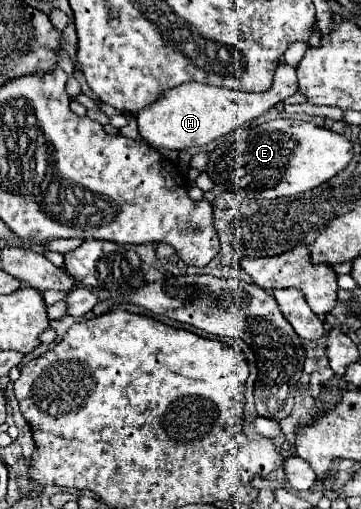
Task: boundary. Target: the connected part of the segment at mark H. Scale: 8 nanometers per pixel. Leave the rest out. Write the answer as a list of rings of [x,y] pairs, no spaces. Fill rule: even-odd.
[[[281,63],[275,71],[273,87],[263,93],[245,93],[245,91],[229,91],[221,87],[209,87],[201,83],[179,85],[171,89],[167,97],[153,103],[151,107],[137,113],[137,127],[143,141],[147,141],[155,149],[167,151],[183,151],[189,147],[199,147],[215,141],[231,133],[233,129],[245,125],[247,121],[263,115],[267,109],[283,101],[285,97],[297,93],[297,75],[295,69],[287,63]]]

